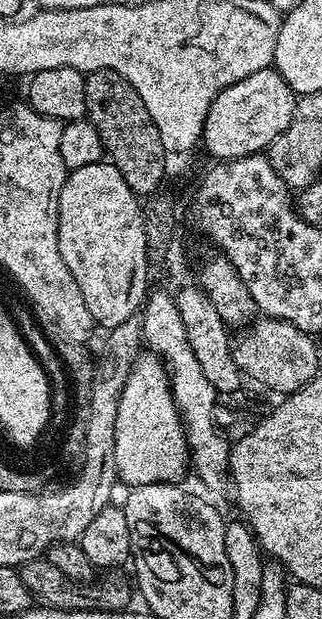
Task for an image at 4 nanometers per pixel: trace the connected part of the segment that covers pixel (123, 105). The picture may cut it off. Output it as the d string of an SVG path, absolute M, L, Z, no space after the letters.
M94 69L86 74L86 117L100 131L102 148L110 164L124 175L124 183L132 187L138 198L145 199L159 192L158 184L164 181L164 150L160 143L160 131L152 123L144 99L136 95L136 87L111 69Z

